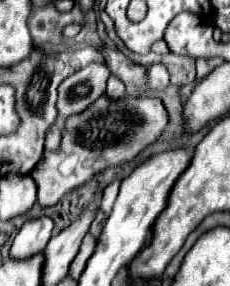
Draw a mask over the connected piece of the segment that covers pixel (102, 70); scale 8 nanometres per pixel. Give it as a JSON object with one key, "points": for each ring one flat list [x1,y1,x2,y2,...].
{"points":[[93,62,61,82,57,102,59,118,55,126,47,132,45,150,59,148,59,128,63,128,63,118,67,118,67,114,79,114,79,110,85,110,87,106,91,106,91,102,95,102,95,98,105,94,105,84,109,76,111,72,107,64]]}

